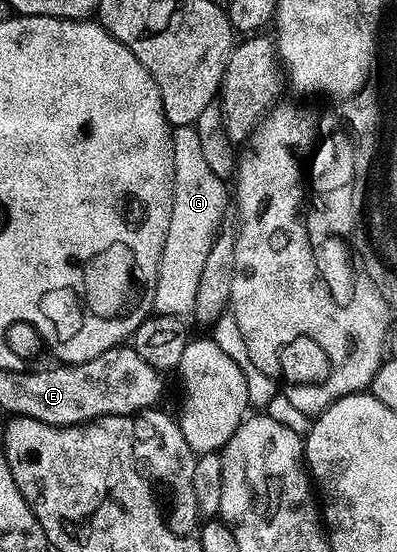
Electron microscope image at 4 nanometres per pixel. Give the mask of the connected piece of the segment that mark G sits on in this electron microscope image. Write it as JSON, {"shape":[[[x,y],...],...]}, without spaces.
{"shape":[[[196,126],[191,127],[175,127],[172,128],[173,133],[173,152],[179,153],[175,157],[175,161],[179,161],[179,183],[173,183],[173,185],[179,185],[179,187],[173,187],[173,189],[179,189],[179,191],[173,191],[173,204],[171,205],[171,225],[167,225],[167,233],[165,234],[165,240],[163,241],[163,253],[161,254],[161,260],[159,261],[159,269],[157,270],[157,280],[155,281],[155,289],[151,292],[151,299],[153,299],[152,310],[159,315],[175,315],[178,317],[185,317],[192,312],[193,306],[195,305],[195,292],[199,286],[199,276],[203,270],[203,264],[207,258],[207,253],[211,250],[213,240],[217,238],[217,232],[221,230],[223,224],[226,222],[225,219],[225,206],[230,206],[231,195],[225,192],[227,187],[226,180],[215,177],[215,173],[211,173],[211,168],[208,167],[206,159],[203,157],[203,145],[199,141],[199,133],[197,132]]]}

